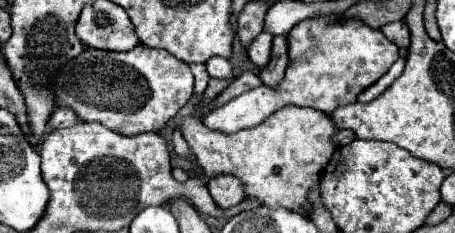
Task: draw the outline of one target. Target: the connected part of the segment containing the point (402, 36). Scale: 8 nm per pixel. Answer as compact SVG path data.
M395 21L395 23L389 23L385 27L381 27L381 33L391 41L395 43L397 47L409 47L409 29L405 25L405 21Z

